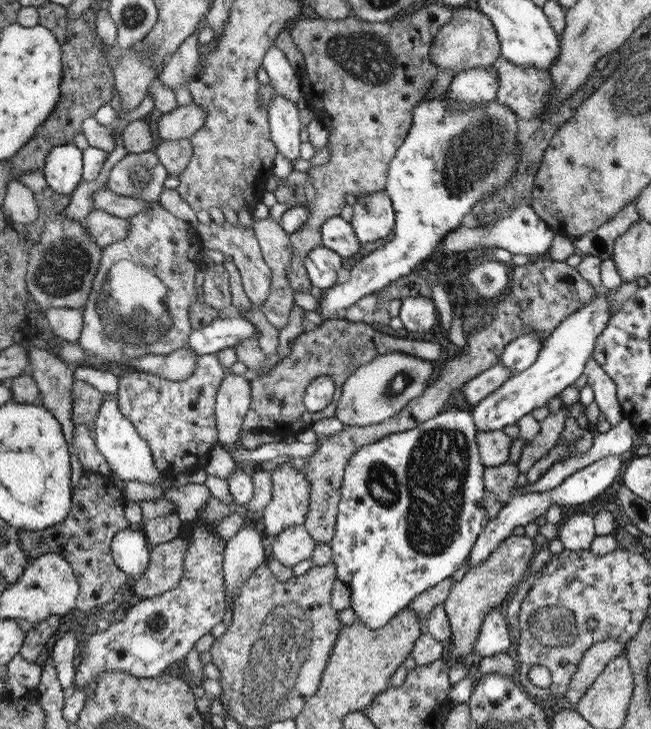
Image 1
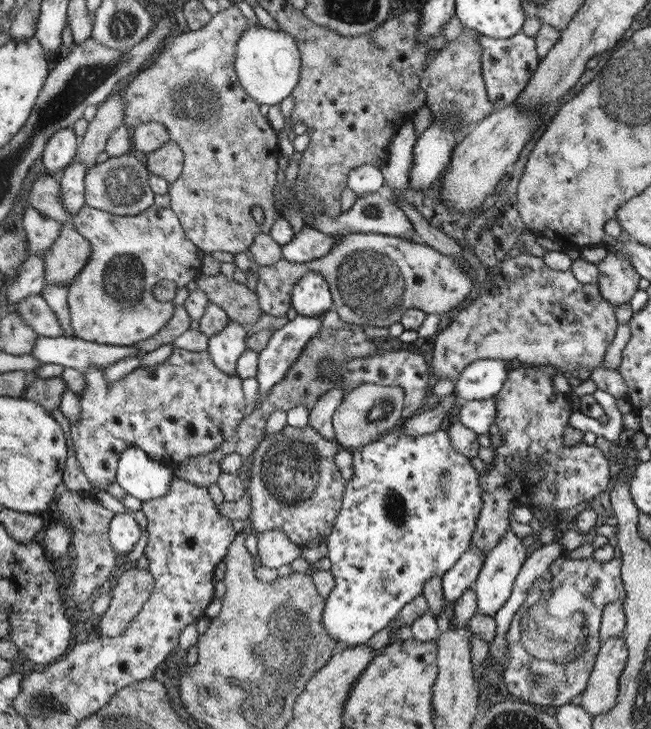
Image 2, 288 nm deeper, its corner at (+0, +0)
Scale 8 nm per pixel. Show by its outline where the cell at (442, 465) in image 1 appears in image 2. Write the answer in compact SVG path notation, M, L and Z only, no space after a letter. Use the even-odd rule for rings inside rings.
M397 426L397 428L389 430L385 436L381 436L381 440L377 440L373 444L365 444L361 448L349 450L349 452L351 452L351 462L353 462L353 466L351 466L353 474L351 474L349 480L345 480L345 494L343 494L343 500L341 500L341 512L337 514L335 526L327 536L327 558L331 562L329 572L335 578L335 588L325 598L327 612L323 614L323 626L341 644L357 646L357 644L367 642L375 632L391 626L393 620L397 618L397 614L401 614L405 610L405 604L413 604L413 600L423 594L423 586L431 578L435 578L435 576L441 578L443 574L447 574L453 568L453 564L469 550L469 546L473 542L473 534L477 532L477 524L479 524L479 516L481 516L481 510L485 506L485 500L483 500L483 488L481 488L481 482L479 482L479 474L473 466L473 460L459 454L451 446L451 440L449 440L447 432L443 432L441 428L435 430L435 432L427 432L427 434L409 434L409 432L405 432L403 428Z

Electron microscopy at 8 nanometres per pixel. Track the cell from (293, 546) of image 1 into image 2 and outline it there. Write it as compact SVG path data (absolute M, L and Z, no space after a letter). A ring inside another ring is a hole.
M261 532L257 534L257 558L259 564L277 570L291 564L301 556L301 548L285 532Z

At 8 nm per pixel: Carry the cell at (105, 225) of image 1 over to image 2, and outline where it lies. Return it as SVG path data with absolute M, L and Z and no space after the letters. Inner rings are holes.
M63 224L59 238L45 254L45 284L49 280L71 284L87 266L91 254L93 244L73 224Z

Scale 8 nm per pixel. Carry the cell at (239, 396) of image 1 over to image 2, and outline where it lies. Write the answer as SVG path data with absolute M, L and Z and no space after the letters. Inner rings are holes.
M229 322L229 326L223 332L209 338L209 344L207 344L209 358L213 360L213 366L217 366L217 370L221 370L225 376L231 376L231 378L241 376L241 370L237 370L237 364L247 350L245 336L247 332L241 326L237 326L235 322Z

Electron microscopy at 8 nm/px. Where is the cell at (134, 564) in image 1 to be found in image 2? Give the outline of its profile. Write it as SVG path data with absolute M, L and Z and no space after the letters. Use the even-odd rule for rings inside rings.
M129 510L129 514L117 514L111 522L109 522L109 546L113 548L115 556L127 556L133 546L139 542L141 538L141 530L133 520L133 512Z

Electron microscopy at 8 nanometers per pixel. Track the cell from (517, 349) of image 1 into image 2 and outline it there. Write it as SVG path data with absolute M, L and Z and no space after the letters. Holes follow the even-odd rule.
M477 360L465 368L459 384L455 386L455 394L463 402L493 398L503 388L513 366L513 362L503 360Z

